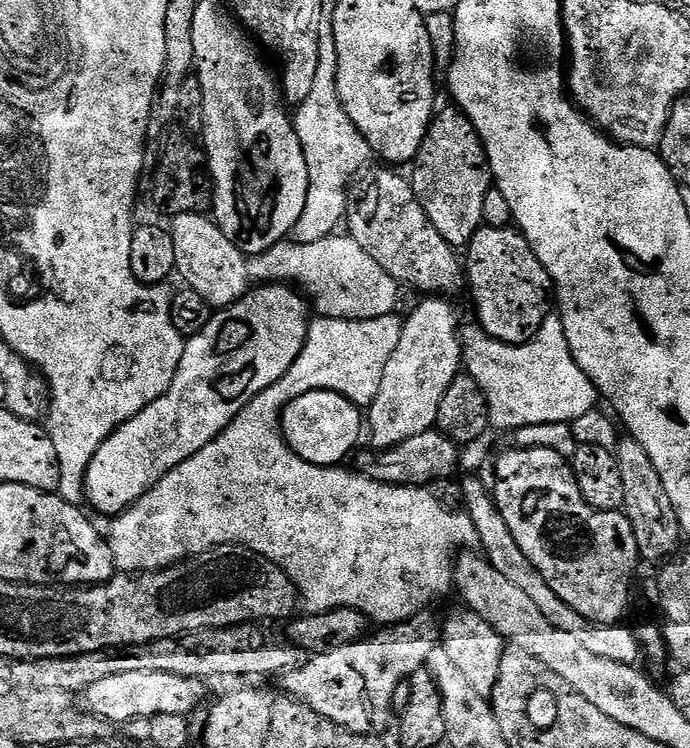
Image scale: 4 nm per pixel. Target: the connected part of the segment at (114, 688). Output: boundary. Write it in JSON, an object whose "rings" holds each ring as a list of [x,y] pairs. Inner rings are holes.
{"rings":[[[146,670],[128,672],[126,674],[113,674],[110,678],[102,678],[99,682],[94,682],[82,694],[83,707],[87,708],[98,718],[109,720],[113,726],[123,726],[132,719],[148,719],[158,714],[178,714],[179,716],[191,717],[192,711],[204,700],[205,681],[194,678],[182,678],[178,674],[161,674],[147,672]]]}

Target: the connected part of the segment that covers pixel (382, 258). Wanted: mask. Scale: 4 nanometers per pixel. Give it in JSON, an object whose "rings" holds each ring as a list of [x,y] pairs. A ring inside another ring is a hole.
{"rings":[[[369,166],[359,173],[348,186],[348,210],[346,213],[346,232],[351,236],[386,274],[390,274],[401,285],[409,284],[412,288],[424,292],[420,294],[436,294],[445,288],[448,292],[456,292],[466,284],[466,268],[456,257],[457,249],[434,230],[434,222],[426,214],[424,205],[420,203],[420,197],[417,196],[413,181],[407,175],[399,176],[399,171],[393,170],[388,166]]]}

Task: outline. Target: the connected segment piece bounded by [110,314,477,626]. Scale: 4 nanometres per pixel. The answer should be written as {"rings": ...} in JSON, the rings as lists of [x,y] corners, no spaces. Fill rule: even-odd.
{"rings":[[[396,314],[379,316],[369,320],[339,320],[329,316],[320,316],[313,319],[308,325],[308,337],[302,346],[302,354],[298,354],[294,366],[290,366],[290,370],[286,370],[286,374],[282,374],[282,378],[278,378],[278,382],[274,382],[274,386],[270,391],[258,393],[255,400],[250,400],[245,404],[244,409],[232,421],[230,436],[228,432],[218,434],[218,438],[214,438],[202,450],[198,450],[198,454],[194,454],[186,462],[178,465],[175,475],[177,477],[180,476],[180,484],[161,482],[154,485],[147,494],[142,498],[138,498],[138,502],[134,502],[126,511],[121,512],[118,518],[111,521],[112,536],[110,535],[110,543],[112,546],[113,565],[117,569],[129,570],[134,574],[138,572],[157,572],[160,568],[169,568],[180,560],[197,556],[211,548],[217,548],[223,544],[241,544],[250,550],[254,550],[258,555],[266,557],[270,562],[274,562],[288,575],[289,579],[292,580],[293,587],[296,588],[297,593],[302,597],[303,607],[305,604],[308,607],[305,609],[309,613],[329,612],[335,608],[349,608],[350,610],[358,610],[373,625],[391,626],[400,624],[403,620],[408,620],[411,616],[416,616],[425,611],[429,607],[428,603],[439,592],[444,592],[447,588],[451,589],[453,587],[453,556],[459,550],[471,549],[468,547],[477,543],[476,527],[472,519],[469,518],[468,513],[463,510],[443,509],[438,502],[430,498],[430,494],[427,493],[425,487],[410,488],[383,484],[377,480],[371,480],[368,476],[355,470],[347,472],[347,467],[344,466],[323,468],[322,466],[306,463],[302,458],[298,458],[298,454],[294,454],[294,450],[288,448],[288,443],[284,441],[284,433],[280,430],[281,405],[279,403],[277,405],[272,404],[272,395],[284,396],[283,399],[289,401],[298,398],[302,394],[308,394],[310,391],[334,391],[339,395],[344,395],[345,398],[349,399],[361,410],[371,408],[374,398],[378,398],[378,390],[382,386],[382,374],[386,370],[386,362],[390,362],[390,354],[394,354],[401,334],[402,320]],[[231,436],[234,443],[248,444],[248,448],[235,448],[234,445],[228,444],[228,439]]]}

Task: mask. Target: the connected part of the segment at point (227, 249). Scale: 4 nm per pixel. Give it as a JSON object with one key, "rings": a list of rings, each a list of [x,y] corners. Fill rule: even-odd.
{"rings":[[[196,212],[172,216],[169,232],[174,242],[175,273],[214,310],[227,308],[249,291],[251,282],[247,257],[240,252],[215,221]]]}

